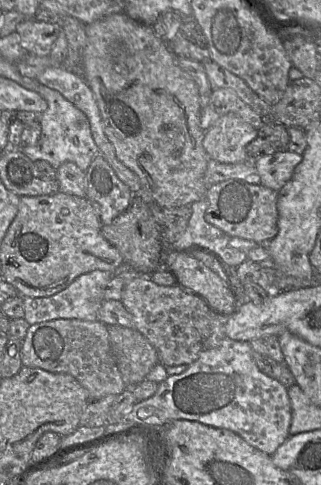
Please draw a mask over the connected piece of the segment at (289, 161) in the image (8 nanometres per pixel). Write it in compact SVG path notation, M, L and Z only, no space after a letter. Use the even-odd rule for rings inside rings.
M284 150L262 156L254 161L263 186L275 191L291 179L295 167L302 161L302 154Z

